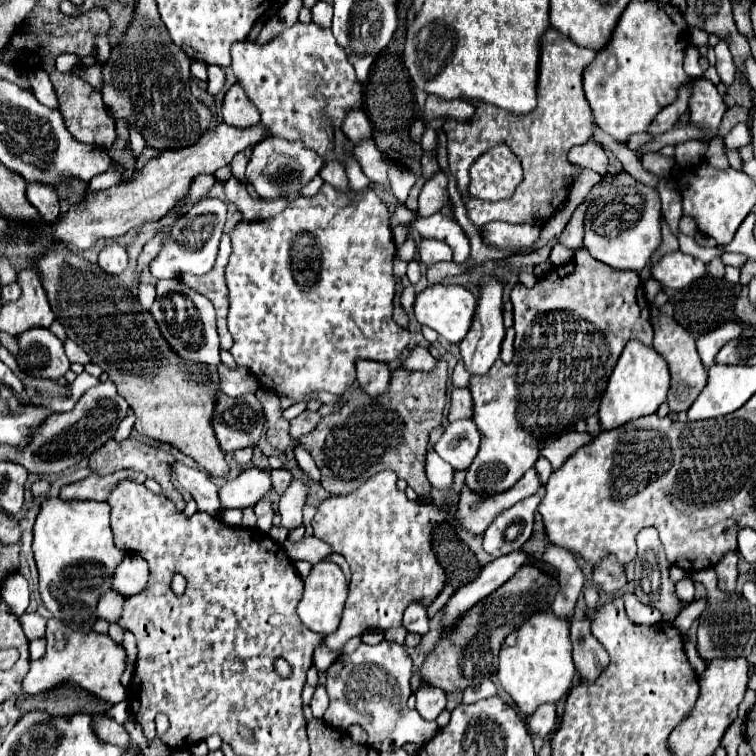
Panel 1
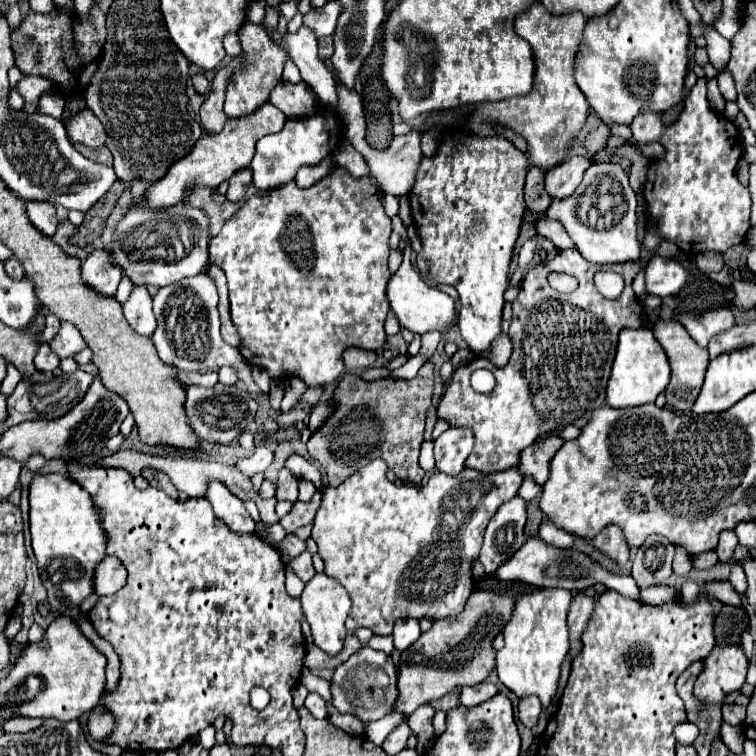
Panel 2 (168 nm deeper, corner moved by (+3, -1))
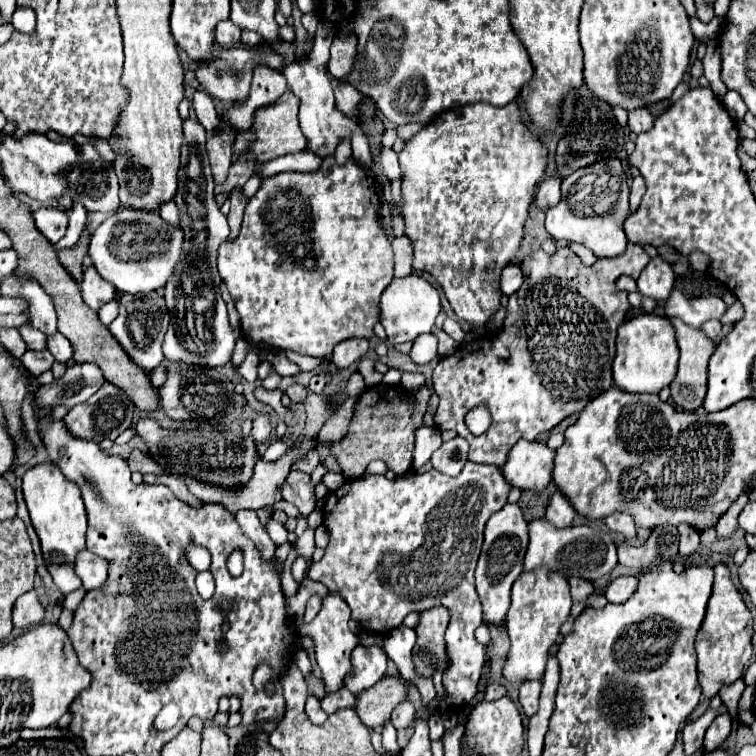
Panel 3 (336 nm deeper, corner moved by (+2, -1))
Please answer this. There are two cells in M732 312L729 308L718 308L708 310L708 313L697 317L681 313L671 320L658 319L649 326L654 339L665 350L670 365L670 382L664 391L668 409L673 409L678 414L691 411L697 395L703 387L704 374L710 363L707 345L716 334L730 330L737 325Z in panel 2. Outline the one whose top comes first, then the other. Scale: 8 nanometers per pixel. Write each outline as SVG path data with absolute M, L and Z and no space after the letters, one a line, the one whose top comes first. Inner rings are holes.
M718 308L717 310L708 310L708 313L697 317L681 313L677 316L677 319L682 326L685 326L685 329L687 329L691 338L697 342L698 346L707 348L709 341L716 334L730 330L737 325L732 312L729 308Z
M677 317L671 320L658 319L649 327L654 339L665 350L670 365L670 382L664 391L666 407L673 409L678 414L689 412L703 387L704 374L706 374L710 363L707 348L697 345L697 342L691 338L685 326L678 322Z

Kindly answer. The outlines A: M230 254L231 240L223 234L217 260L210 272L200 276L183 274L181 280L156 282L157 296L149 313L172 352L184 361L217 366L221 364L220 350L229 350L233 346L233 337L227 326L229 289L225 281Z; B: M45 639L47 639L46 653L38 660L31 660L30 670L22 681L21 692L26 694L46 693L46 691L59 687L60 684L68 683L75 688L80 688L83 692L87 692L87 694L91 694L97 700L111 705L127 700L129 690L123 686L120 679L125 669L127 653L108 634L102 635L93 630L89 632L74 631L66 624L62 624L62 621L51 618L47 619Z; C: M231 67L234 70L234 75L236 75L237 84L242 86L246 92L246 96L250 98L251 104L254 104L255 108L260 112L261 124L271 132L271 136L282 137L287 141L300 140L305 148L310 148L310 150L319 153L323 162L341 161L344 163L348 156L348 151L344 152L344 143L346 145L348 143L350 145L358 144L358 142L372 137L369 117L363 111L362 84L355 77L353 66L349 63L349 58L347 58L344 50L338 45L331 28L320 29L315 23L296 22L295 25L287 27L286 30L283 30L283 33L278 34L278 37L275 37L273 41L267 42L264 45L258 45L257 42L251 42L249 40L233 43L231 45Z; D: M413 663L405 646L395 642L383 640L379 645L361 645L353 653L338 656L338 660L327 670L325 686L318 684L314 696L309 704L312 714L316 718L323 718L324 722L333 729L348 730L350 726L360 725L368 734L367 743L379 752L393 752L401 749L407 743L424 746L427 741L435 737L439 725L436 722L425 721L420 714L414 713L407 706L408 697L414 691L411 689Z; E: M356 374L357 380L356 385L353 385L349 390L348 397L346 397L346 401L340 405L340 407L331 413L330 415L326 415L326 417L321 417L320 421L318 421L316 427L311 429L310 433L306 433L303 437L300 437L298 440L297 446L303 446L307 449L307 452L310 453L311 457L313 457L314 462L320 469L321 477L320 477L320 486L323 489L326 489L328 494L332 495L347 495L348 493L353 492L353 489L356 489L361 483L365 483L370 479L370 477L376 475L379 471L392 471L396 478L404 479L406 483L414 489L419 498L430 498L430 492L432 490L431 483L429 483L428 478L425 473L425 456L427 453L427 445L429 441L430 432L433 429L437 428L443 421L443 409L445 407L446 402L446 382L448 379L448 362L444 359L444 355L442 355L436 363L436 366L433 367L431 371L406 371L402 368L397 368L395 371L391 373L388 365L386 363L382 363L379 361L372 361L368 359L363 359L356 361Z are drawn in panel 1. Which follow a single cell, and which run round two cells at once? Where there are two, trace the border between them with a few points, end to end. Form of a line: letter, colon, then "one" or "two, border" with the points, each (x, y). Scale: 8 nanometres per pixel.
A: two, border (180, 280), (203, 294), (213, 305), (216, 314), (216, 331), (221, 348)
B: one
C: two, border (362, 110), (350, 109), (341, 121), (341, 130), (349, 142)
D: two, border (325, 686), (328, 705), (323, 717)
E: two, border (392, 373), (385, 391), (379, 394), (371, 395), (356, 385)

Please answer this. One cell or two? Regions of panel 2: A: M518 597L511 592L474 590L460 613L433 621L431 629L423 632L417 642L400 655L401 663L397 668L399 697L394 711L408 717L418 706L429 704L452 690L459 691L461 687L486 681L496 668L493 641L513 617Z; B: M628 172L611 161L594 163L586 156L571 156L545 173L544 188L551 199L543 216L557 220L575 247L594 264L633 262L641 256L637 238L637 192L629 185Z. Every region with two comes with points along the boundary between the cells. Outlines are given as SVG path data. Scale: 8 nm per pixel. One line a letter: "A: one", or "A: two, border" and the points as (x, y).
A: one
B: two, border (593, 162), (586, 169), (578, 186), (570, 195), (552, 201)

